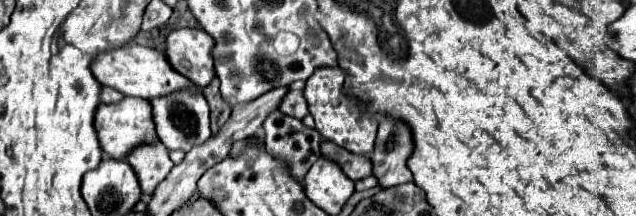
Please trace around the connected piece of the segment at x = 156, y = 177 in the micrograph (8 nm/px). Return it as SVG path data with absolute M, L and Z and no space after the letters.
M161 142L159 146L143 146L143 150L135 150L127 162L135 170L143 194L153 194L159 182L165 180L175 166L169 158L169 150Z

